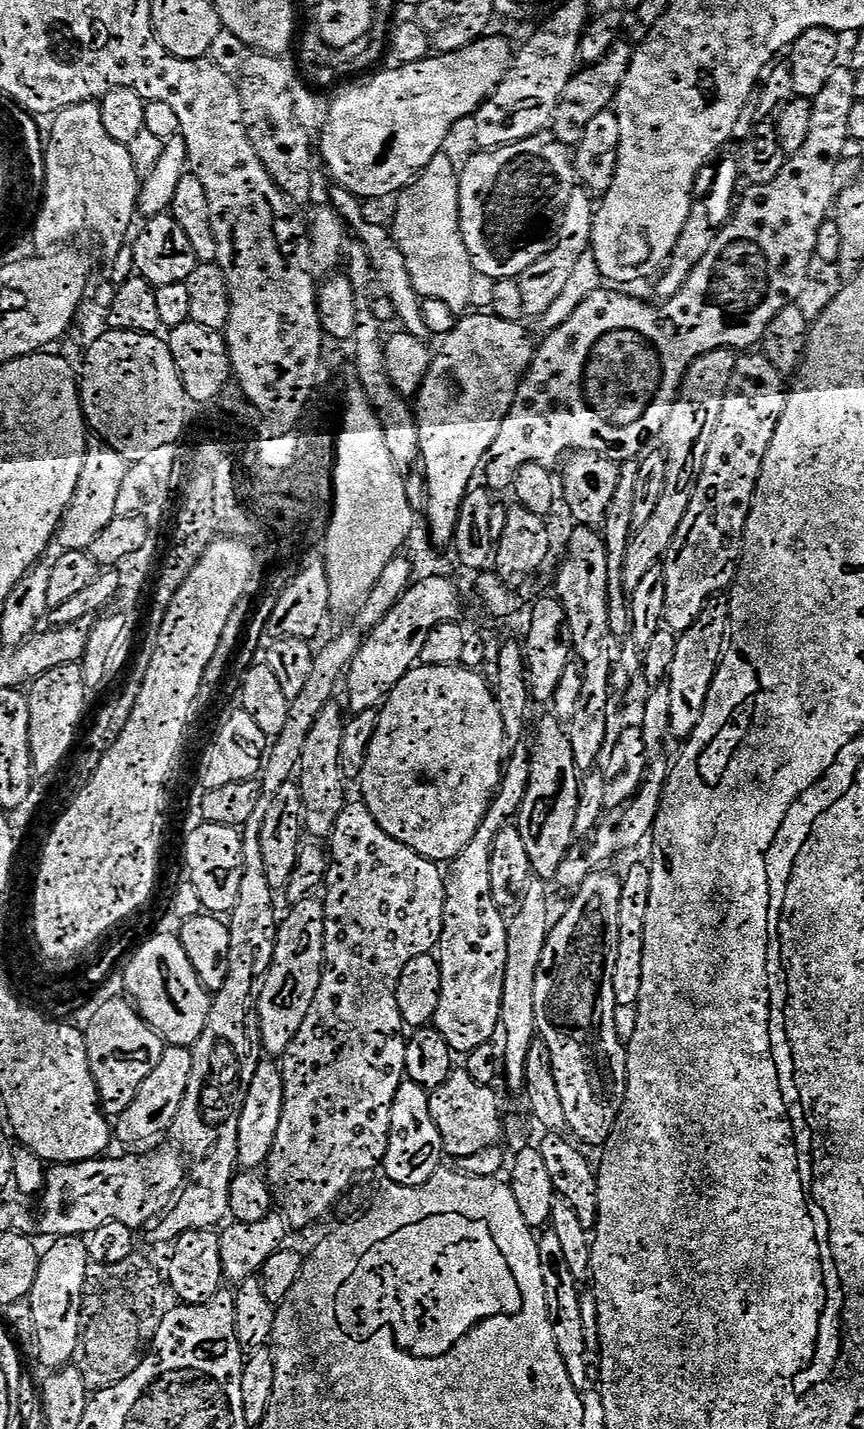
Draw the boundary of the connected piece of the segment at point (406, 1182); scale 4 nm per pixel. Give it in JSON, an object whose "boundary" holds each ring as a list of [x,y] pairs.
{"boundary":[[[404,1079],[398,1086],[398,1094],[394,1094],[392,1113],[390,1114],[390,1134],[388,1149],[382,1157],[382,1169],[393,1184],[404,1188],[417,1188],[419,1184],[427,1184],[436,1172],[441,1171],[443,1160],[446,1160],[442,1134],[430,1114],[429,1089],[418,1086],[418,1082]]]}

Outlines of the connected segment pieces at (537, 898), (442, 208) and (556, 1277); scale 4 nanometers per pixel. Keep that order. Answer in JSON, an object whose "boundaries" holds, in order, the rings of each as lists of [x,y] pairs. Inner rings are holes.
{"boundaries":[[[[540,882],[533,883],[524,895],[520,916],[521,920],[508,925],[508,969],[504,975],[504,1001],[502,1002],[501,1021],[505,1025],[512,1027],[512,1032],[507,1033],[508,1041],[506,1042],[505,1060],[527,1060],[531,1052],[532,1041],[537,1039],[536,1031],[536,976],[540,973],[540,955],[544,950],[544,944],[548,941],[550,931],[549,921],[544,921],[548,916],[548,908],[544,903],[547,902],[548,896],[544,893],[545,885]]],[[[447,154],[434,157],[416,181],[399,193],[390,231],[406,260],[414,290],[424,300],[446,302],[461,310],[472,300],[474,273],[460,233],[460,177]]],[[[553,1230],[545,1231],[538,1240],[538,1268],[546,1282],[548,1291],[548,1307],[552,1310],[552,1325],[554,1338],[558,1342],[558,1350],[562,1354],[562,1362],[566,1362],[566,1370],[576,1389],[582,1394],[588,1394],[594,1388],[594,1364],[588,1361],[588,1340],[584,1337],[584,1308],[580,1305],[580,1292],[574,1274],[566,1264],[562,1252],[562,1244],[558,1234]]]]}

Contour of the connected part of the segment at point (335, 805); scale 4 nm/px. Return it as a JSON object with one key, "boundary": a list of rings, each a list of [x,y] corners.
{"boundary":[[[336,702],[327,704],[322,714],[318,714],[314,722],[314,730],[310,730],[310,738],[306,738],[306,746],[302,746],[298,787],[304,799],[304,826],[307,835],[312,838],[331,837],[334,826],[346,806],[346,799],[344,800],[346,777],[342,760],[346,715],[344,716],[345,709],[343,707],[340,709],[338,704]]]}

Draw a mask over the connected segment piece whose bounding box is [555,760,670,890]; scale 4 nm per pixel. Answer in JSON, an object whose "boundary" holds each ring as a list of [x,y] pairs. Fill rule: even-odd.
{"boundary":[[[660,760],[649,767],[643,784],[636,790],[636,795],[631,797],[617,811],[617,816],[609,815],[607,818],[601,819],[594,828],[596,837],[592,840],[592,845],[588,848],[585,856],[569,855],[564,860],[560,870],[555,878],[557,885],[561,884],[564,888],[576,890],[580,884],[588,877],[589,872],[593,871],[603,860],[612,860],[619,852],[624,852],[627,848],[636,848],[644,839],[652,836],[652,828],[656,825],[656,818],[660,814],[660,803],[664,797],[664,786],[668,783],[668,774],[670,771],[669,761]],[[609,819],[609,820],[608,820]]]}

